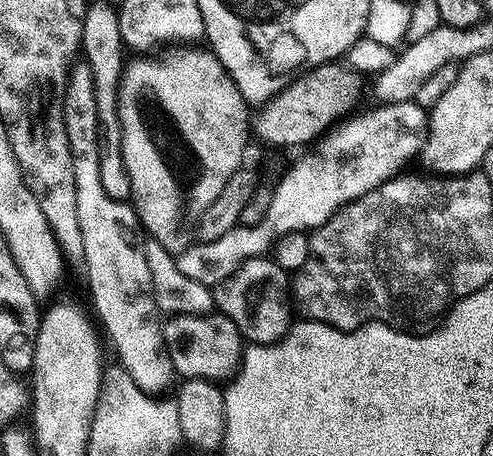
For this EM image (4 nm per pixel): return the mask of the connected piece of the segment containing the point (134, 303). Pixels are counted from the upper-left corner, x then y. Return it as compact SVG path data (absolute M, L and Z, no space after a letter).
M78 62L73 65L70 69L70 77L68 78L68 82L66 83L66 93L64 94L64 126L66 127L66 133L68 134L68 150L72 150L72 170L76 174L76 210L78 211L78 215L80 217L80 236L84 238L84 258L86 259L86 267L84 269L84 275L86 275L86 280L90 283L90 296L94 299L94 308L98 311L98 316L102 319L102 328L101 331L104 333L106 331L106 336L110 339L110 344L114 347L114 352L118 355L117 363L120 367L125 370L128 375L132 378L132 382L136 382L136 386L140 386L140 390L144 390L150 396L157 396L161 397L163 394L169 393L166 392L175 387L176 384L176 373L174 371L174 367L172 366L172 358L168 354L168 350L166 349L166 344L162 340L162 324L160 323L159 317L156 315L156 309L154 306L154 287L152 286L152 278L150 277L150 271L148 270L148 262L144 258L144 250L142 249L142 245L144 243L143 237L140 235L140 225L138 223L138 215L135 214L133 207L127 201L124 200L117 200L116 198L108 198L108 194L104 191L104 186L100 183L100 150L98 149L98 119L96 118L96 98L94 97L94 87L92 86L92 70L86 65L84 62Z

